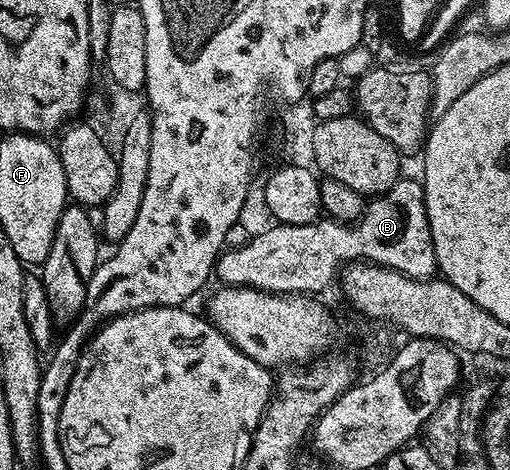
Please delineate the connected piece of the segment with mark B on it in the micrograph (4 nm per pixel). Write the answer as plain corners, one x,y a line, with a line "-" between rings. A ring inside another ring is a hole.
401,177
386,193
373,197
353,225
329,218
319,218
307,225
274,224
264,234
251,237
247,244
223,251
217,258
216,276
223,285
254,287
272,294
318,294
331,282
333,285
340,267
355,261
390,267
414,279
430,278
437,273
433,233
425,210
424,185
419,179

